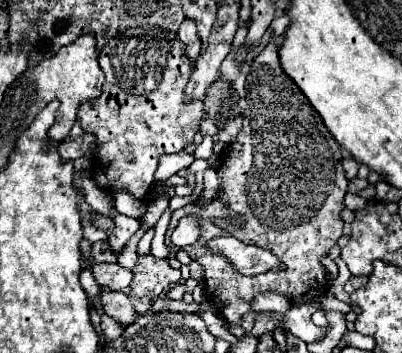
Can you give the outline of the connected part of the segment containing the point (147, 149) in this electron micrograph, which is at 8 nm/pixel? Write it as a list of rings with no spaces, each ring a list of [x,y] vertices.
[[[151,26],[117,34],[101,50],[99,66],[105,72],[103,92],[97,100],[81,104],[77,114],[81,128],[97,138],[97,160],[105,164],[93,180],[109,194],[127,190],[143,200],[155,182],[159,158],[181,152],[199,130],[203,104],[183,104],[183,90],[193,68],[177,34]]]

